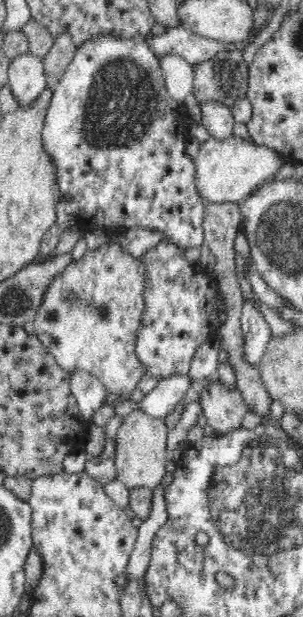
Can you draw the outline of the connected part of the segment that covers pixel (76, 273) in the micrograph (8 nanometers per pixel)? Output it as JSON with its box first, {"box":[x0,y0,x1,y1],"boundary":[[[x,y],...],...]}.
{"box":[33,241,146,400],"boundary":[[[108,241],[95,250],[87,249],[78,261],[74,260],[52,279],[44,292],[43,303],[33,319],[35,334],[54,356],[56,363],[69,373],[84,370],[95,375],[113,400],[127,397],[146,374],[138,354],[134,353],[134,335],[142,321],[144,308],[142,291],[143,273],[146,271],[142,257],[132,256],[116,242]]]}

